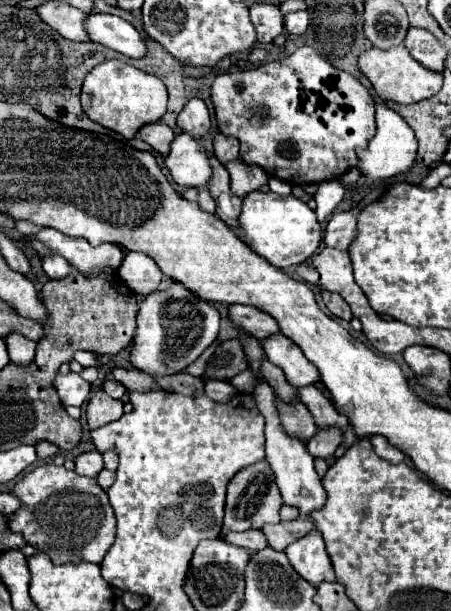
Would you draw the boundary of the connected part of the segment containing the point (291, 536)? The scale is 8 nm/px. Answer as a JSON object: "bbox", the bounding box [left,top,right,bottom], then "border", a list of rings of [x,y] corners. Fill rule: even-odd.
{"bbox":[262,518,314,550],"border":[[[298,518],[292,522],[278,522],[278,524],[264,524],[262,532],[268,538],[268,546],[274,550],[284,550],[288,544],[296,542],[298,538],[310,534],[314,530],[314,522]]]}

